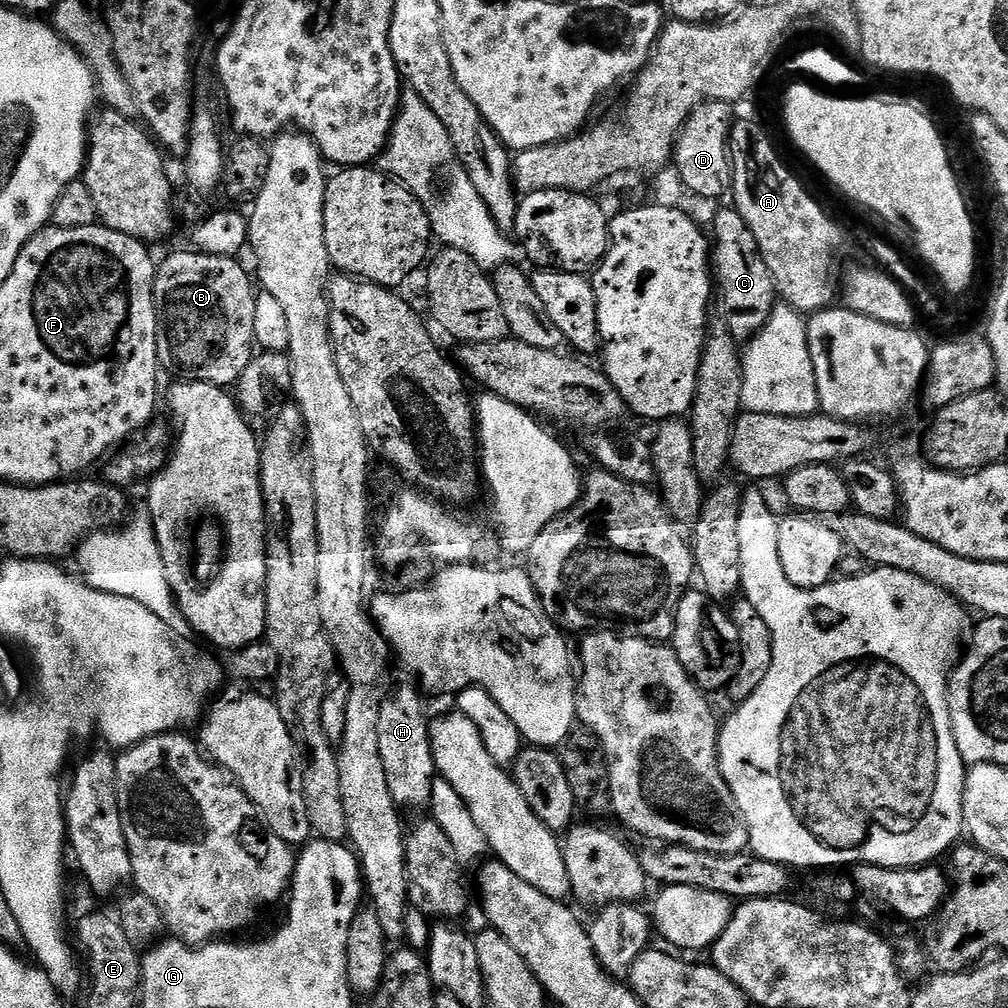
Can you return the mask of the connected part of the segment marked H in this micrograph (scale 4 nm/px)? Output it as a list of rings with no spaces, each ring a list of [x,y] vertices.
[[[413,688],[397,696],[385,695],[378,710],[378,754],[382,758],[382,770],[386,770],[386,786],[390,786],[390,798],[400,810],[427,809],[433,803],[434,781],[438,776],[432,757],[430,720],[424,717],[424,704],[416,697],[417,689]]]

